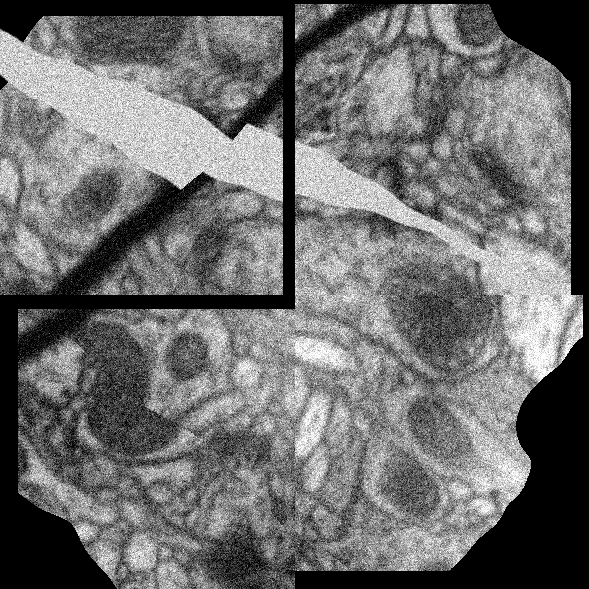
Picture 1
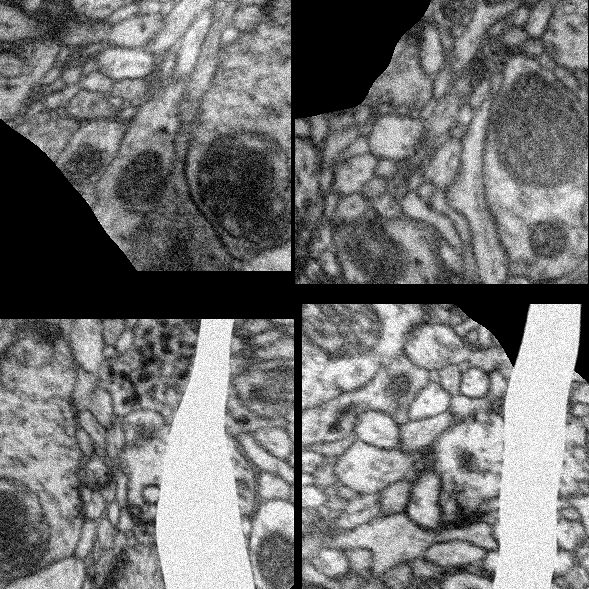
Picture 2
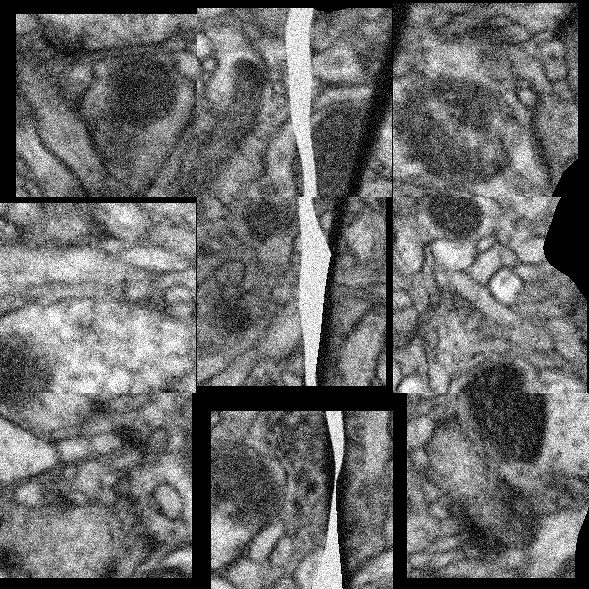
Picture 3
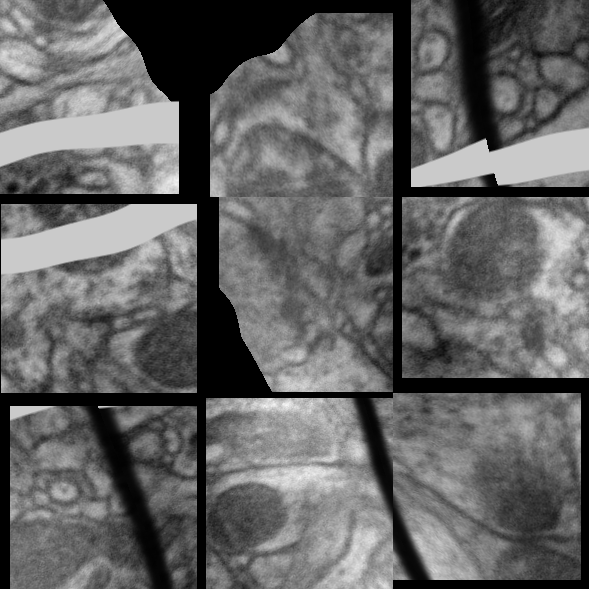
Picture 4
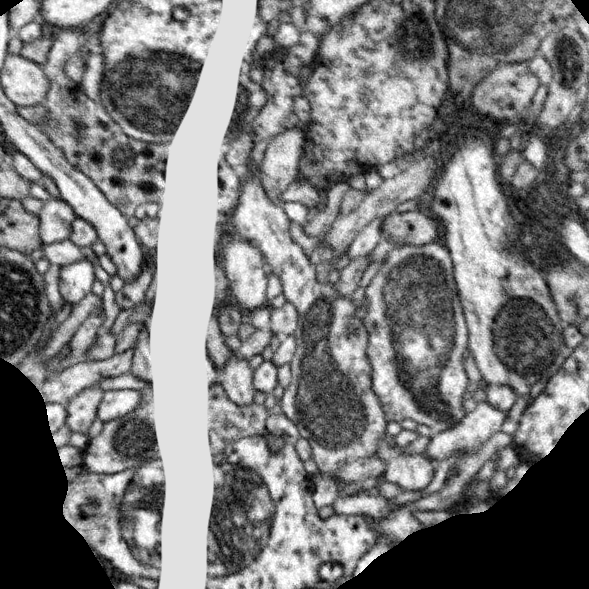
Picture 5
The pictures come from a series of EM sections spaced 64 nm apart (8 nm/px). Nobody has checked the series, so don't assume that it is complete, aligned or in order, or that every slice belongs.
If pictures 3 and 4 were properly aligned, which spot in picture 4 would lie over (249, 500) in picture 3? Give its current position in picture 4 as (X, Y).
(503, 230)

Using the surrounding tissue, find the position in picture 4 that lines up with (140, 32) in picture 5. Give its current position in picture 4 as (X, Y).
(563, 240)

